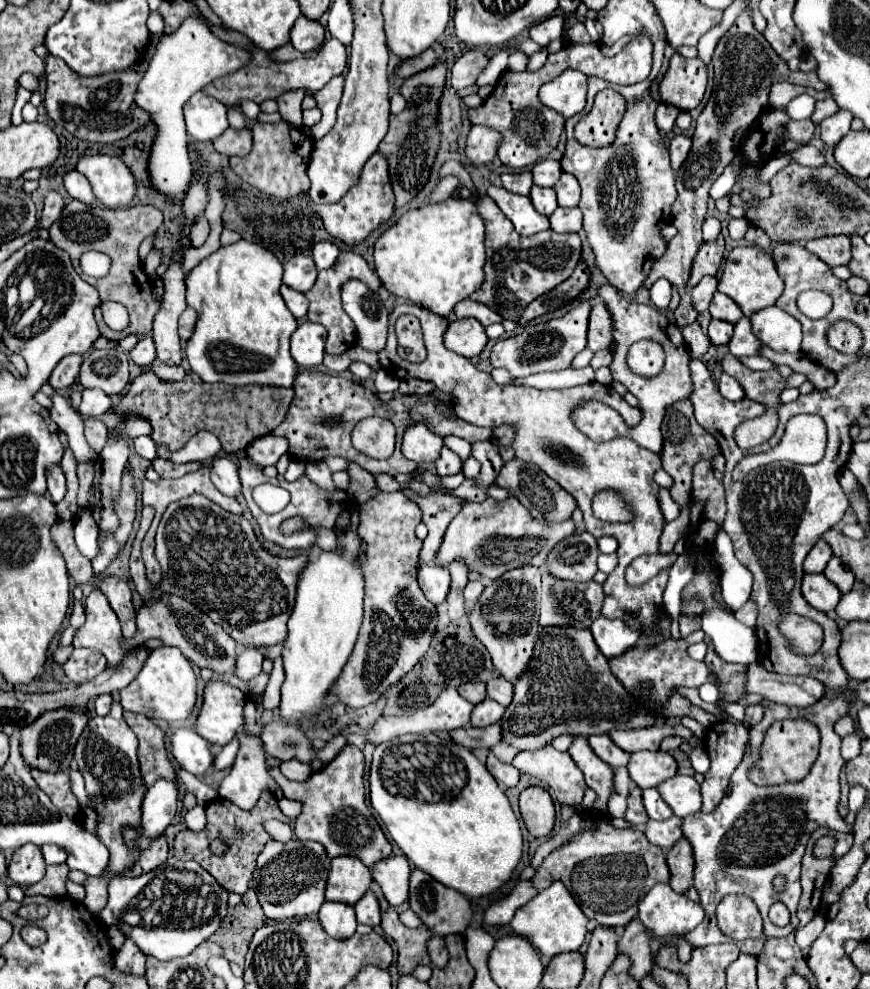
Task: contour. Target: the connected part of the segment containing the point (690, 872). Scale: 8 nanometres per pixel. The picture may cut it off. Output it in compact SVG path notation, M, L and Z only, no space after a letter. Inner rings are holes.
M680 839L668 853L666 861L672 873L670 887L676 893L686 893L694 881L694 853L686 839Z

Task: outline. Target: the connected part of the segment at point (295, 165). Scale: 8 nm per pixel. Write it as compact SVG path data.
M286 121L280 123L256 123L252 129L254 147L246 157L232 157L230 167L232 171L246 181L248 185L264 191L272 197L292 197L302 195L310 189L310 181L306 175L308 159L312 153L312 139L306 137L302 131L292 127Z

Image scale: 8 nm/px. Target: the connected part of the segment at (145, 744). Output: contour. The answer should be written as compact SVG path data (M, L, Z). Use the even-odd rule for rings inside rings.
M124 711L124 719L132 727L140 743L138 755L140 755L140 769L142 769L146 787L150 787L152 781L162 777L176 781L176 773L164 745L164 731L156 727L148 717L138 713Z

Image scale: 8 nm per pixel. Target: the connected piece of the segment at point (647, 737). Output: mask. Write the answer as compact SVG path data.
M666 723L662 725L654 725L654 727L646 727L646 729L632 729L632 731L612 731L608 733L610 739L624 751L628 753L636 753L642 749L660 749L660 743L664 737L670 735L678 735L682 739L690 739L692 733L678 725L678 727L670 727Z

